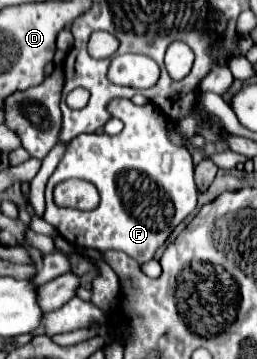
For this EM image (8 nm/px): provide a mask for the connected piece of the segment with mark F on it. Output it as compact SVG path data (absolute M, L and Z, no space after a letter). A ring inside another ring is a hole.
M117 99L109 103L108 111L112 116L123 121L123 131L115 137L109 135L79 135L69 145L65 155L61 157L57 169L47 181L45 189L45 201L47 209L43 219L51 223L63 239L67 239L77 249L95 249L95 251L123 251L137 263L147 263L153 259L155 251L167 241L167 237L173 233L173 229L185 221L195 209L197 209L197 197L199 189L195 183L195 165L191 159L191 153L187 147L175 147L171 145L167 137L167 123L163 119L163 113L155 109L151 103L137 107L129 99ZM65 179L85 179L93 183L99 191L99 207L93 211L77 211L77 209L59 209L53 203L53 187Z

